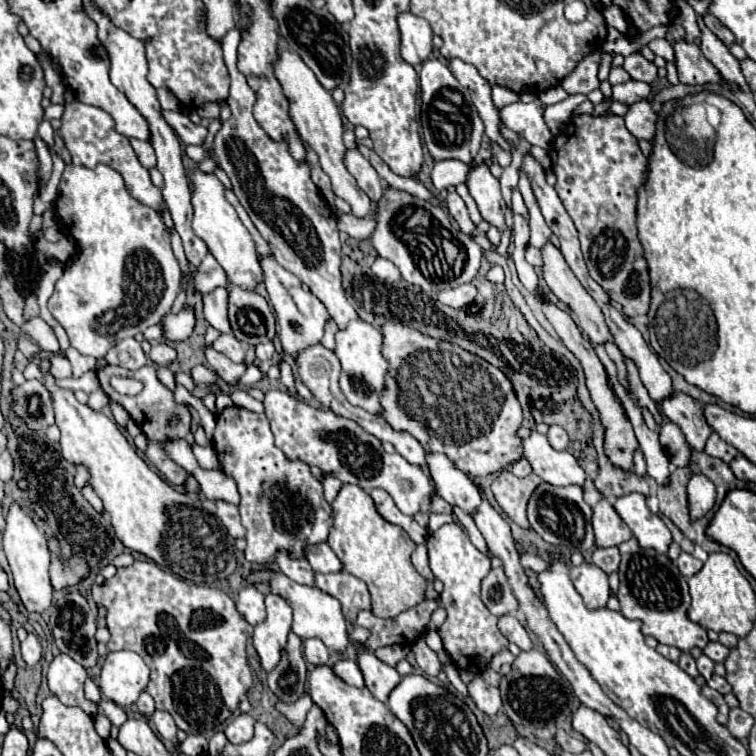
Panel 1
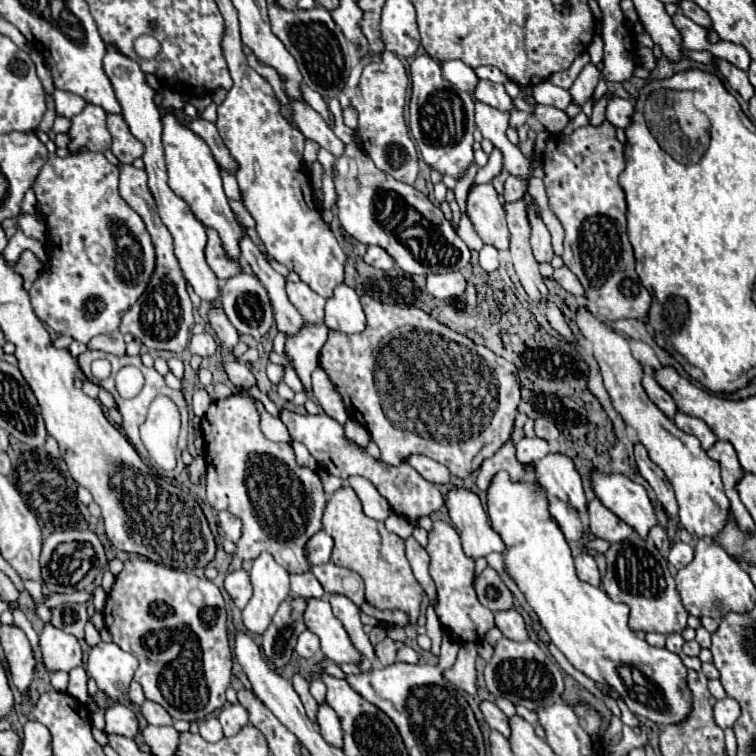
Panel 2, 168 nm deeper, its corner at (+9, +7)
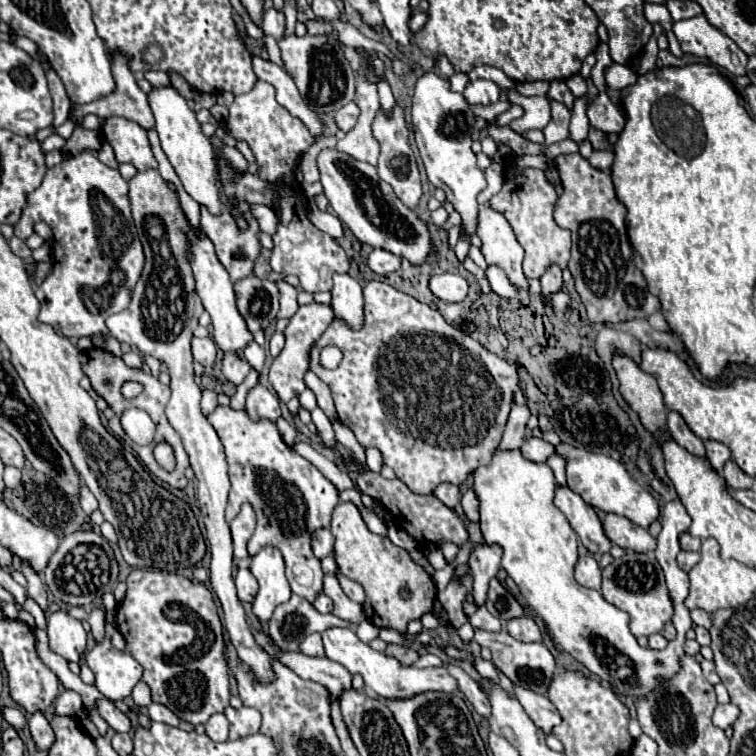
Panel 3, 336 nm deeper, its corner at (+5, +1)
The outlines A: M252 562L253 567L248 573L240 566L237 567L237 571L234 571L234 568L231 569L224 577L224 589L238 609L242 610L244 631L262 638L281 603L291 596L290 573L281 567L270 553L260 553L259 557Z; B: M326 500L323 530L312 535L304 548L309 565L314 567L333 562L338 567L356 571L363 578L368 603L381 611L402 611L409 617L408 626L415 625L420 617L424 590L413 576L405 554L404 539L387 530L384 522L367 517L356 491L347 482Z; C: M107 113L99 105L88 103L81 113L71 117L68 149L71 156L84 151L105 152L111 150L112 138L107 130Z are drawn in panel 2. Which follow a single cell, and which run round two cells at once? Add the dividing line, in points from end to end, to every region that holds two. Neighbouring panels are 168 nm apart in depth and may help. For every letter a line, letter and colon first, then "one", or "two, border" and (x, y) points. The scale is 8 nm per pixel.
A: two, border (248, 572), (252, 594), (241, 609)
B: two, border (323, 530), (333, 541), (330, 561)
C: one

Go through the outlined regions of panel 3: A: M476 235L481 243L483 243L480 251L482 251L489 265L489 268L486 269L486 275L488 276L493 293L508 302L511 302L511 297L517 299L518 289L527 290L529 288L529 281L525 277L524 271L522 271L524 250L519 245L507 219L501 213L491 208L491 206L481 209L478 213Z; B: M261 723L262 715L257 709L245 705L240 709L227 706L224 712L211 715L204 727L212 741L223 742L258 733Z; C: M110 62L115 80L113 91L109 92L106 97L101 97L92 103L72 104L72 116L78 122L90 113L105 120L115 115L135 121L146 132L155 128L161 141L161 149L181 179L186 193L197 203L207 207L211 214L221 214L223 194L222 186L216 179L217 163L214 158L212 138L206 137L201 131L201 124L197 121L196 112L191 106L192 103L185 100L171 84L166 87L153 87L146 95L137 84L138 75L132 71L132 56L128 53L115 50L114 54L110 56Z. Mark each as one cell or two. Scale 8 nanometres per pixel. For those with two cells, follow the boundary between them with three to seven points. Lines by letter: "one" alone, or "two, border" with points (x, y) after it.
A: two, border (489, 266), (497, 266), (508, 280), (518, 288)
B: two, border (224, 712), (223, 714), (229, 723), (228, 739)
C: two, border (147, 95), (151, 111), (154, 127)

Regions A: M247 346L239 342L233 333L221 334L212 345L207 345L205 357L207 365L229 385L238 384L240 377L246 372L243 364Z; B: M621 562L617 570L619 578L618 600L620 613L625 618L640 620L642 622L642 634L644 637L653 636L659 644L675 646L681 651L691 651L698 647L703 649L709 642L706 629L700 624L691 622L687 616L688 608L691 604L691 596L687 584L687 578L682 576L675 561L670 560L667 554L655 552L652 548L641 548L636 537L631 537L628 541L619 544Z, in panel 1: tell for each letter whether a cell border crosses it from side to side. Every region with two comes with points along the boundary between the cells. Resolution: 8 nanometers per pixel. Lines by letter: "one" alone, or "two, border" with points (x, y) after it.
A: two, border (212, 345), (214, 349), (228, 358), (242, 364)
B: one

